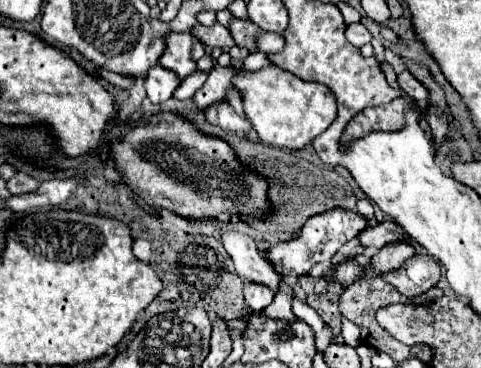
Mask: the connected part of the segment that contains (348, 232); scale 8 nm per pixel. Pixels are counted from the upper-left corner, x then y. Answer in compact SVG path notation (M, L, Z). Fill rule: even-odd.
M333 208L333 212L323 212L321 216L311 216L305 222L305 226L297 238L291 238L287 242L279 242L273 248L269 248L269 258L273 260L275 270L281 276L297 278L297 276L309 274L315 264L331 260L343 244L347 244L351 238L355 238L369 224L375 224L375 222L367 220L359 212L341 212L341 208Z

